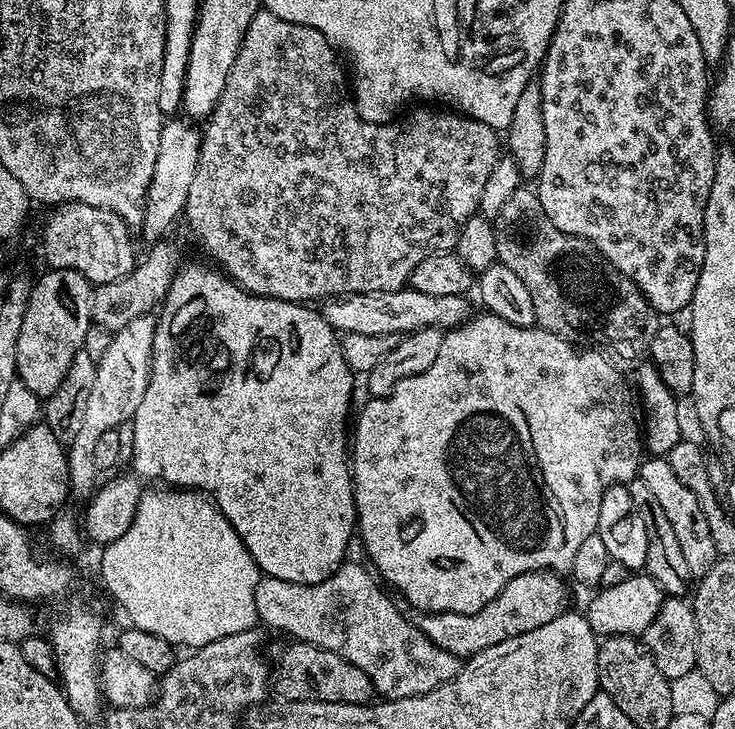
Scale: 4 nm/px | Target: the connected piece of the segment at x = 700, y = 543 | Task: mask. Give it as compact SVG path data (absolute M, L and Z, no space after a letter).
M652 456L641 463L638 478L646 482L647 488L654 493L656 501L662 505L662 510L670 522L670 527L674 529L674 535L678 537L678 546L686 558L686 566L690 566L690 574L693 578L705 576L712 567L715 566L718 553L714 546L714 534L710 530L710 522L706 522L706 514L702 514L702 506L698 506L698 498L694 498L694 493L689 490L682 481L678 479L678 474L674 474L670 462L663 456Z

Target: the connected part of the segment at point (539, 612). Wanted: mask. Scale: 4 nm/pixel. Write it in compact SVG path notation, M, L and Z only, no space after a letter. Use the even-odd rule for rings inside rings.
M547 570L518 574L518 578L510 578L500 593L474 614L417 611L414 623L430 642L442 646L442 650L467 658L490 646L498 646L498 642L506 642L506 638L518 638L518 634L526 634L526 630L538 630L538 626L546 626L546 622L554 622L554 618L569 611L569 581L564 579L561 573Z

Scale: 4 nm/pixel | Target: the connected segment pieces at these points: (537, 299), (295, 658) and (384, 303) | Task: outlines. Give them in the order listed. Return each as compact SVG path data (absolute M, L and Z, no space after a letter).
M527 186L516 188L514 194L510 194L506 206L502 206L502 210L494 217L494 223L498 238L497 261L510 266L510 270L514 270L518 278L522 278L526 290L530 290L530 298L534 298L536 324L539 327L558 334L564 340L585 340L588 343L585 345L607 350L613 357L621 356L624 360L632 360L640 355L643 357L647 353L654 334L660 329L661 317L652 309L636 284L623 276L614 265L606 263L595 246L582 238L567 236L562 230L558 230L558 226L550 222L546 210L542 210L539 195L533 189L531 192Z
M303 642L289 643L289 648L280 656L280 665L274 668L274 688L281 697L286 700L317 700L318 702L354 702L366 704L373 699L374 689L370 678L358 666L354 666L346 658L334 654L325 648L319 648L313 644Z
M410 286L390 290L389 292L367 292L366 294L354 294L343 298L332 298L328 304L322 308L322 315L328 319L330 327L336 329L337 333L354 332L356 334L378 334L379 336L399 337L401 334L411 334L417 332L419 328L442 328L451 330L460 327L468 320L472 319L474 309L468 301L467 295L455 296L446 294L445 297L438 297L434 294L422 294Z

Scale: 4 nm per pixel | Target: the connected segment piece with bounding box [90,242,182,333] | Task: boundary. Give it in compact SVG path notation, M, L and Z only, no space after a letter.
M156 242L151 245L152 248L148 252L148 260L141 259L133 268L132 273L128 276L119 276L117 280L111 280L105 284L98 284L93 287L92 301L90 302L90 314L92 315L92 323L102 326L111 332L122 330L122 326L126 326L130 322L134 322L134 318L146 316L155 313L157 309L163 305L166 294L170 290L170 282L176 276L178 269L181 267L182 259L176 253L176 248L169 242Z

